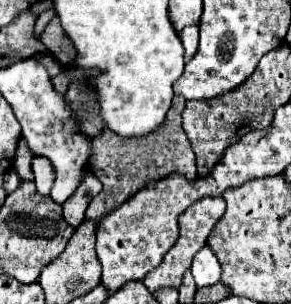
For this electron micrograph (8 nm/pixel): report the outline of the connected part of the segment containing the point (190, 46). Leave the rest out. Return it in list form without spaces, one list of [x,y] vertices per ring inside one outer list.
[[[187,26],[187,28],[183,28],[183,32],[179,36],[185,46],[185,62],[189,62],[195,56],[197,46],[199,46],[199,26]]]

